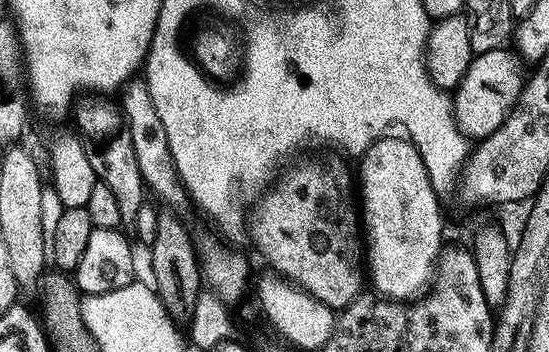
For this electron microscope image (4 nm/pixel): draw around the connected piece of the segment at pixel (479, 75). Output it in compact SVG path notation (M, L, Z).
M508 48L482 52L473 57L470 68L466 68L462 80L451 95L452 114L456 117L458 128L470 140L483 140L504 123L526 81L525 75L520 75L520 66L521 59Z

